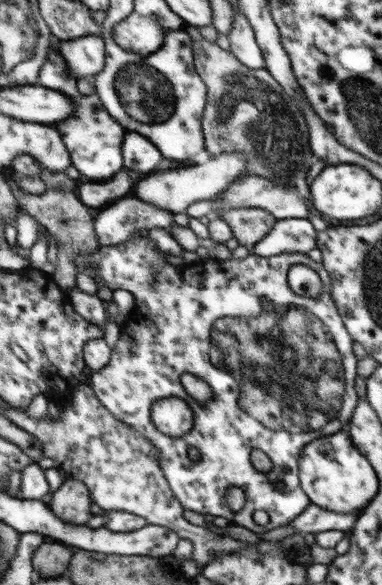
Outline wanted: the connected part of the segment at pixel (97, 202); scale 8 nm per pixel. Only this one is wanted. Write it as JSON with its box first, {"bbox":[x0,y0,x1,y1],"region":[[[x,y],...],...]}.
{"bbox":[78,171,132,212],"region":[[[119,171],[108,183],[81,183],[78,189],[79,201],[90,210],[96,212],[113,201],[129,196],[132,192],[132,178],[124,171]]]}

